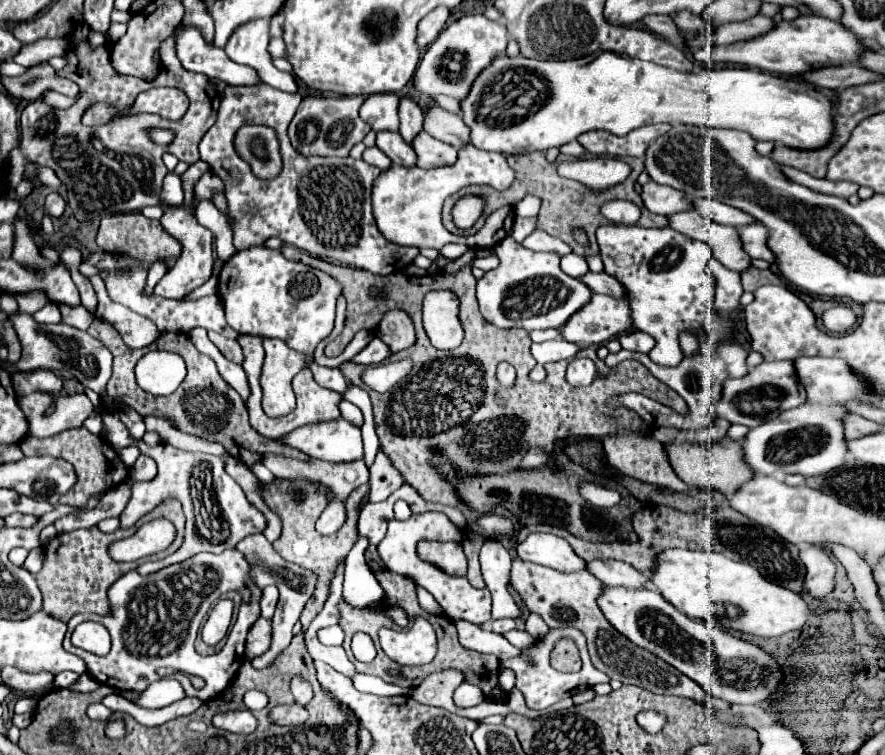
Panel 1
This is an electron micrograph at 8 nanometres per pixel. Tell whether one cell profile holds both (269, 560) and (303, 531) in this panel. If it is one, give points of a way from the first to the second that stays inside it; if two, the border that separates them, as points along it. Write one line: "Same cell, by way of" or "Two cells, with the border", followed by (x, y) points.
Two cells, with the border (272, 543), (274, 550), (284, 560), (306, 568), (306, 570), (312, 571), (317, 576), (317, 584), (315, 585), (313, 596), (302, 610), (299, 620)

